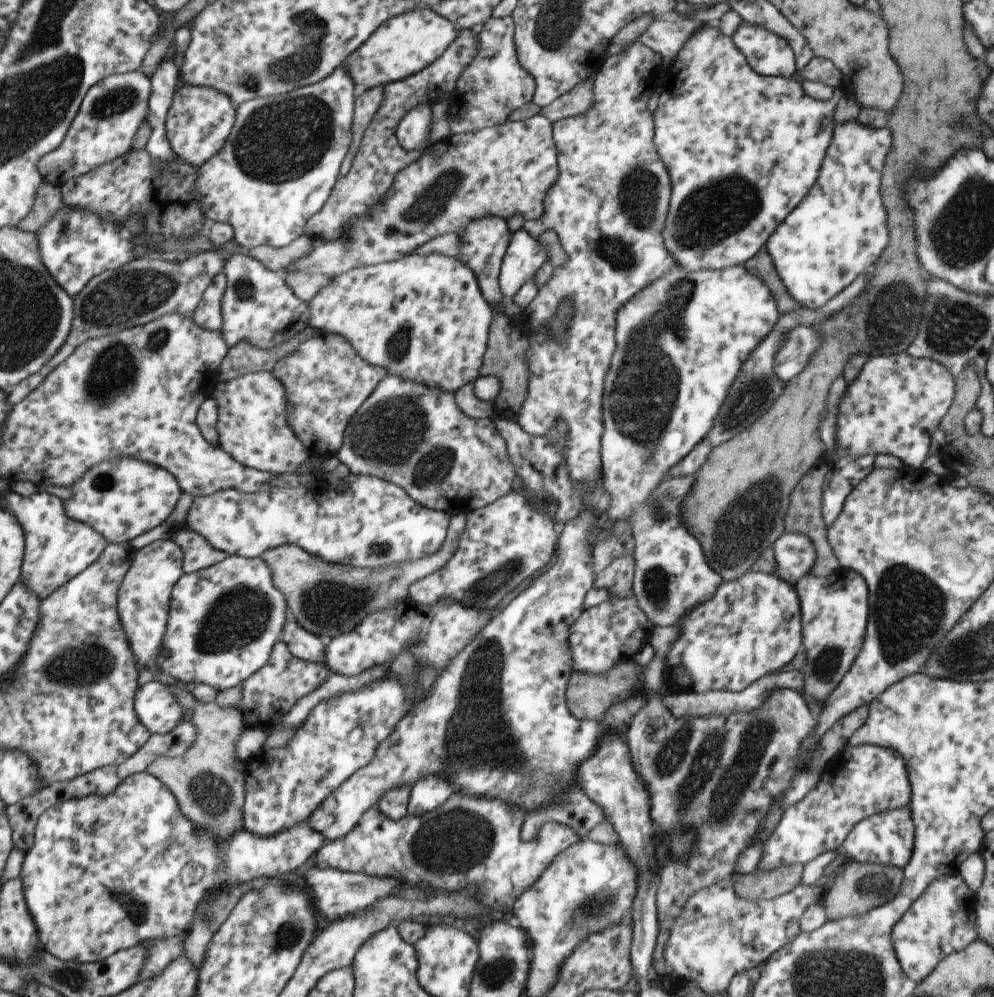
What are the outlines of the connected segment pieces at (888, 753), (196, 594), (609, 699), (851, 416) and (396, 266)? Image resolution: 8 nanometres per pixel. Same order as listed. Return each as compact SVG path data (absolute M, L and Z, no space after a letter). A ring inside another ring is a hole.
M861 744L825 766L819 781L797 803L790 805L782 815L777 827L763 844L763 853L758 869L770 870L780 864L806 864L827 850L840 849L846 835L863 818L879 812L905 807L911 799L911 786L904 757L894 749L878 745Z
M230 555L224 560L216 564L204 567L193 573L184 573L184 582L180 582L180 586L176 586L176 598L172 599L172 622L167 622L168 634L164 634L164 646L162 647L161 657L154 658L156 665L170 674L172 678L186 682L186 684L204 683L215 688L218 692L226 690L226 688L234 688L243 680L249 678L254 673L258 673L260 668L264 667L268 662L269 654L272 652L272 647L276 641L280 640L281 632L287 618L289 617L286 599L284 595L274 586L271 570L260 557L246 558L238 555Z
M620 661L613 669L605 673L576 671L571 674L566 700L567 708L578 720L600 720L615 703L620 703L636 694L637 680L642 677L642 670L634 661Z
M908 354L874 356L870 358L856 380L848 386L848 424L846 424L846 392L838 404L836 422L836 448L831 454L833 460L823 456L823 462L834 464L846 456L858 458L862 455L892 454L912 470L922 467L928 457L932 434L939 428L942 418L952 406L955 397L955 376L940 362L929 358L916 358Z
M439 254L431 255L405 255L400 260L391 261L390 263L380 263L374 266L358 267L330 277L331 282L321 289L321 291L307 305L311 310L311 319L309 324L314 328L319 328L326 333L334 333L348 341L356 354L363 358L372 366L381 367L388 372L388 375L397 375L402 381L412 381L418 385L424 385L430 389L455 393L461 386L472 383L479 376L480 369L483 365L483 358L486 354L486 343L488 342L488 331L492 322L492 309L489 302L482 296L478 286L475 274L462 261L456 257L445 257Z

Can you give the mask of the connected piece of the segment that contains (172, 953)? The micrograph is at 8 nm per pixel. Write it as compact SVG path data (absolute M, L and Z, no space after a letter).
M184 936L163 939L162 941L147 941L140 943L149 948L149 956L143 967L140 981L159 975L168 963L171 963L176 957L184 953Z

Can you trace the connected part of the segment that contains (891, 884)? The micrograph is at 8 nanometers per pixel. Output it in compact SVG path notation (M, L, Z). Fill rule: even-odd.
M855 862L851 868L844 870L835 878L835 884L826 893L823 893L821 900L824 901L831 920L858 918L894 898L901 887L902 879L903 869L901 867Z

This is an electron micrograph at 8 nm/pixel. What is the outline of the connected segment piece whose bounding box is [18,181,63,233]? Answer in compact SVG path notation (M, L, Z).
M45 181L40 186L35 206L30 214L20 222L18 228L23 231L37 233L42 227L45 227L53 220L62 205L61 185Z

